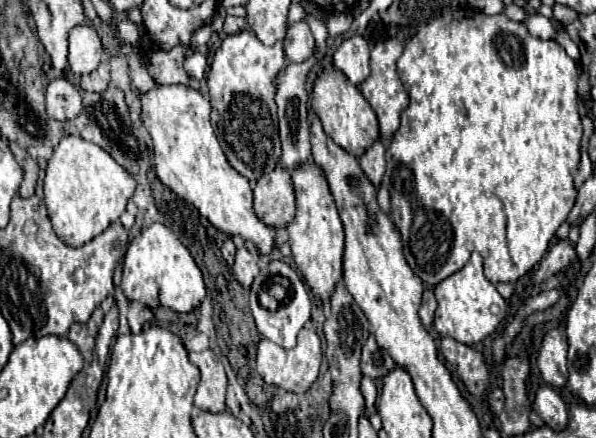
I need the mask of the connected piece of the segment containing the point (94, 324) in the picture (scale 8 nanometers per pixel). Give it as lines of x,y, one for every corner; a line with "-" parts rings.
100,307
95,309
95,313
91,315
91,319
87,323
75,323
69,333
67,333
67,339
73,341
77,345
77,349
81,351
85,363
91,361
93,357
93,349
95,349
95,337
97,337
97,331
103,323
104,312

